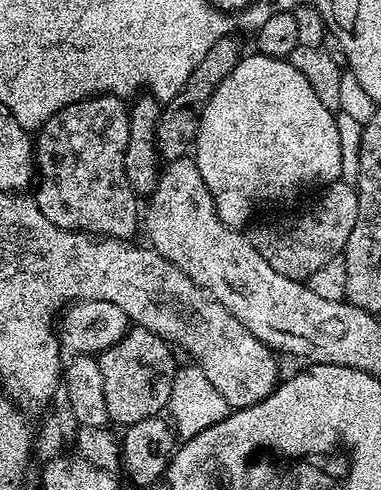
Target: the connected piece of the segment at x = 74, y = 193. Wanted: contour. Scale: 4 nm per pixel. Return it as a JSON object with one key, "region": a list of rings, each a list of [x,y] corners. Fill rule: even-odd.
{"region":[[[93,95],[90,99],[80,99],[41,124],[41,136],[35,139],[35,159],[45,180],[35,194],[35,202],[47,221],[64,231],[79,231],[90,237],[132,240],[137,227],[139,231],[139,196],[129,184],[128,174],[124,172],[124,151],[128,149],[130,132],[127,103],[120,95]]]}

